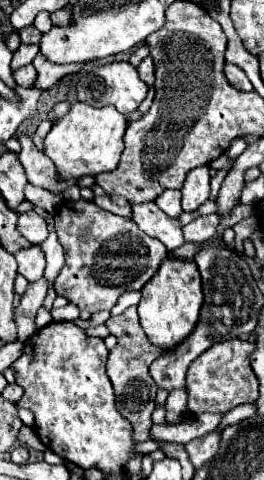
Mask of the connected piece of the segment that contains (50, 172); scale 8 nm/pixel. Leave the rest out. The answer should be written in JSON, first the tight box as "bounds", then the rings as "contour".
{"bounds":[18,134,70,194],"contour":[[[22,134],[18,138],[18,142],[22,146],[18,156],[20,156],[20,162],[22,162],[24,170],[26,170],[26,176],[28,176],[30,184],[46,188],[46,190],[50,190],[54,194],[60,194],[70,186],[70,182],[56,182],[54,180],[54,176],[56,176],[54,162],[46,154],[38,152],[38,148],[32,144],[30,136]]]}

